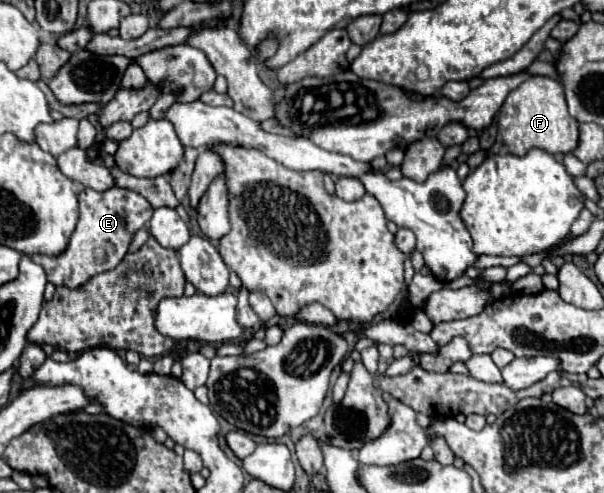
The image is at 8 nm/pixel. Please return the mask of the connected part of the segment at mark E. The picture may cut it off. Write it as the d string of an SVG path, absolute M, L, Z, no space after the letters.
M116 186L106 192L84 188L78 196L78 202L80 202L80 220L68 242L68 248L58 256L32 255L32 260L46 270L48 282L52 282L54 286L76 288L78 284L84 284L92 276L116 268L126 256L136 232L150 222L154 212L154 208L148 204L146 198Z

